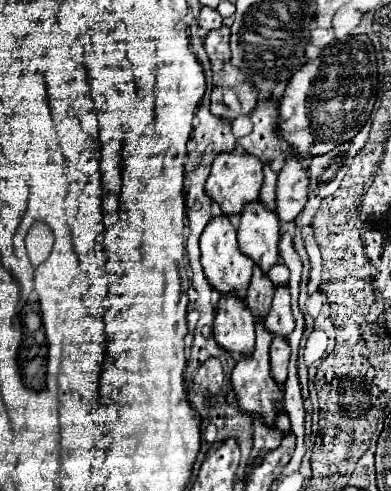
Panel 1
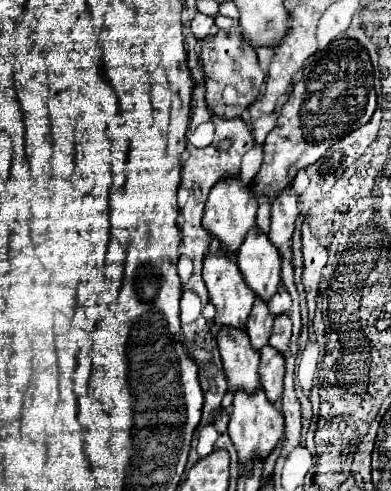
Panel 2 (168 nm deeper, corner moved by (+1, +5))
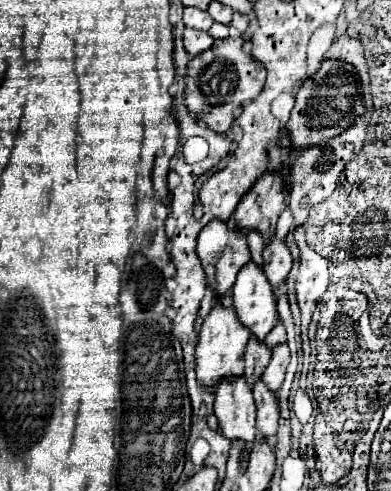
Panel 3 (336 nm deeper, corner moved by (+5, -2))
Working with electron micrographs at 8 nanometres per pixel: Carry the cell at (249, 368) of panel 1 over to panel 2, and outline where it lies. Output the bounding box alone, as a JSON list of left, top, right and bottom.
[228,389,284,471]

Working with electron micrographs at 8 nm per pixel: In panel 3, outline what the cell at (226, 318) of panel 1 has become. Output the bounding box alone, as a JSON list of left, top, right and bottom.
[214,376,256,454]

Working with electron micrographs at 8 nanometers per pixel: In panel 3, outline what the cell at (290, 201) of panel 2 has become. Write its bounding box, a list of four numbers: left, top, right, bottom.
[264,236,292,288]

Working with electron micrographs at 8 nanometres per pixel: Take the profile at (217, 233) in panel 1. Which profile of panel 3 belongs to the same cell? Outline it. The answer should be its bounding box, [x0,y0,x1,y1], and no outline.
[196,298,250,386]

